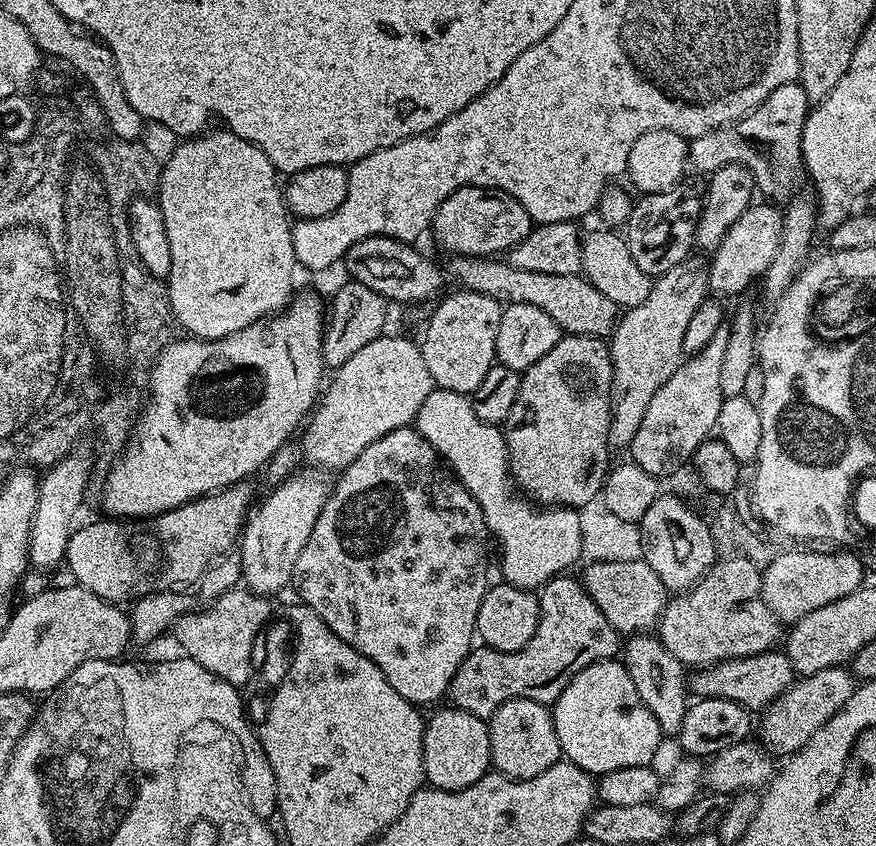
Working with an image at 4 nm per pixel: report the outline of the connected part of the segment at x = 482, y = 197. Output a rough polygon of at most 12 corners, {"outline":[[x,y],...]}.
{"outline":[[459,188],[432,220],[452,256],[507,253],[534,221],[496,188]]}

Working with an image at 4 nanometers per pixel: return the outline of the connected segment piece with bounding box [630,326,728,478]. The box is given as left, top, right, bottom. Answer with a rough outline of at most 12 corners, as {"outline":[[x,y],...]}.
{"outline":[[728,329],[650,398],[631,463],[674,475],[713,435]]}

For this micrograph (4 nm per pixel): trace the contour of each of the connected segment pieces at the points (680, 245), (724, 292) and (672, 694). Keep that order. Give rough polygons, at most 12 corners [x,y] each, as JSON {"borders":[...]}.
{"borders":[[[698,192],[633,203],[625,239],[653,278],[693,251]],[[748,208],[711,253],[708,291],[736,296],[778,254],[783,211]],[[652,634],[629,635],[622,663],[661,733],[690,703],[685,664]]]}

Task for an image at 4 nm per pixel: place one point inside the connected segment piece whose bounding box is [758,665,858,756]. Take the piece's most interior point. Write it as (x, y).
(787, 724)

